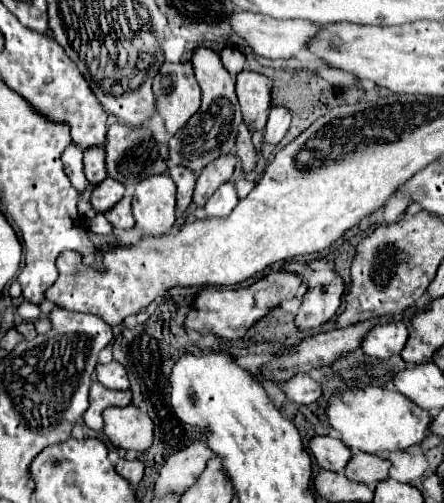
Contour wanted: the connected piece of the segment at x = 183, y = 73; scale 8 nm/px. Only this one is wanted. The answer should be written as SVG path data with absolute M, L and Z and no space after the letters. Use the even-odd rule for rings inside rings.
M165 61L153 81L157 113L163 117L165 127L171 135L175 135L201 105L201 89L193 73L189 75L189 65L185 63L189 61Z

